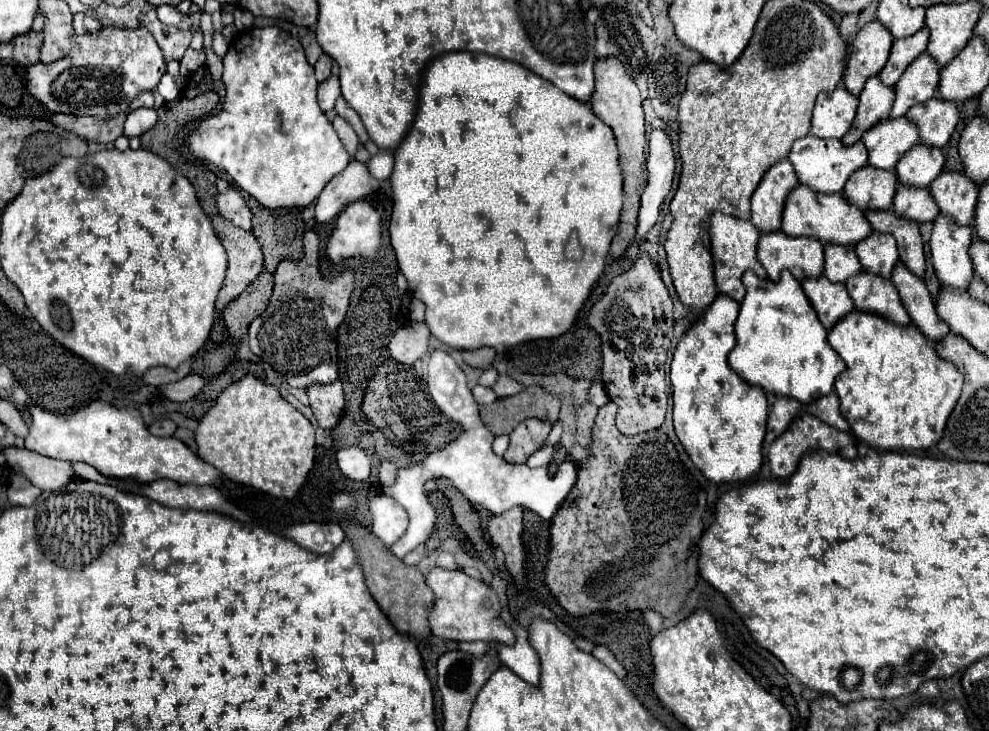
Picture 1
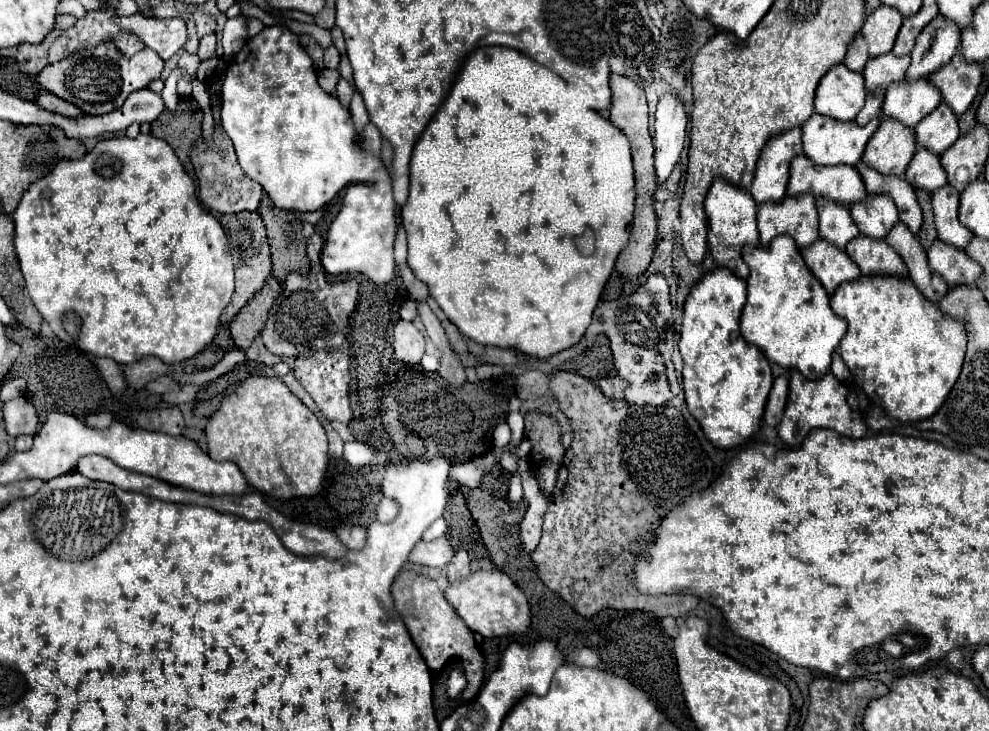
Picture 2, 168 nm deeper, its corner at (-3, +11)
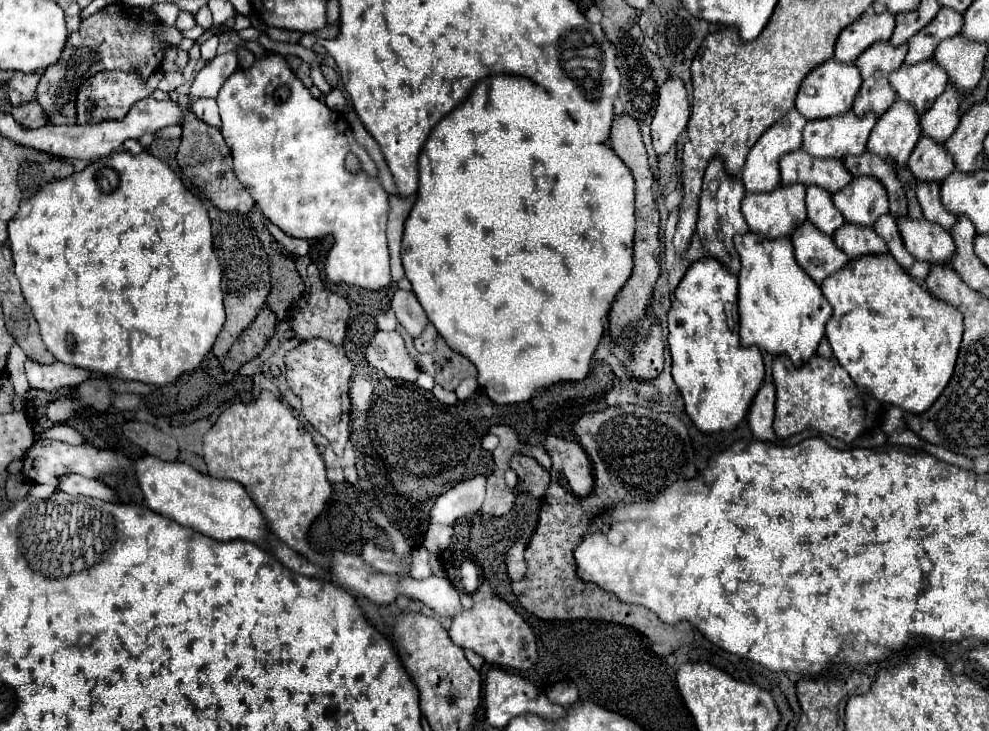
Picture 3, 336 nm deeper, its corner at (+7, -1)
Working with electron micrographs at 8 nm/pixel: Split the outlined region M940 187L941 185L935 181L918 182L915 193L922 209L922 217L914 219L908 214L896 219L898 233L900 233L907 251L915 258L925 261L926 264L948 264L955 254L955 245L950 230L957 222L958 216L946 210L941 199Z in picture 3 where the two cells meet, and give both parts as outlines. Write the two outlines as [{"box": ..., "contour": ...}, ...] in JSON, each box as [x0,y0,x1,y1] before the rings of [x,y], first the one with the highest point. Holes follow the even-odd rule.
[{"box":[916,181,958,230],"contour":[[[935,181],[918,182],[916,186],[916,199],[921,206],[922,216],[932,223],[938,223],[941,227],[952,230],[958,216],[946,210],[941,199],[941,185]]]},{"box":[896,214,955,264],"contour":[[[908,214],[896,219],[898,233],[907,251],[926,264],[948,264],[955,254],[955,245],[947,230],[925,216],[918,219]]]}]

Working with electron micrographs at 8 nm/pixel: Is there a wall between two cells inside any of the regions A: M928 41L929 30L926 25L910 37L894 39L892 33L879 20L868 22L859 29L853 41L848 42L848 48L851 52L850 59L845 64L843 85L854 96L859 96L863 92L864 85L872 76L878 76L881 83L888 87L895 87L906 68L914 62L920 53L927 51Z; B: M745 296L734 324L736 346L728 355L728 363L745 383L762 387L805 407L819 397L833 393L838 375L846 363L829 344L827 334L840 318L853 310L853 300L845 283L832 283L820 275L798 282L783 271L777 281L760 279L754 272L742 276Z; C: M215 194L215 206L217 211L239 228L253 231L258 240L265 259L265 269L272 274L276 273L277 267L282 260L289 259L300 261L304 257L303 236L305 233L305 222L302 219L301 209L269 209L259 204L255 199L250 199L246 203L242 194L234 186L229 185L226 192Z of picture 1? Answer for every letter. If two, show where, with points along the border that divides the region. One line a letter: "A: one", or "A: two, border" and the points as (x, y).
A: two, border (894, 39), (891, 43), (889, 56), (877, 75)
B: two, border (801, 282), (800, 284), (805, 296), (811, 303), (819, 322), (827, 331)
C: two, border (249, 203), (248, 206), (252, 215), (250, 218), (251, 230)

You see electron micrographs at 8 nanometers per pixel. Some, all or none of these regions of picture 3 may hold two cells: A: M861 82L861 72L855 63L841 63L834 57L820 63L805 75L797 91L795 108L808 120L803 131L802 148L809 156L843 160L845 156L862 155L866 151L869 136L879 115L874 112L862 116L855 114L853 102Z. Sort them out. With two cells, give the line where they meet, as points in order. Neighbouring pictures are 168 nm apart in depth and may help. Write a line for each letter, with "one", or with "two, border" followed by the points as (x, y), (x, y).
A: two, border (852, 108), (834, 116), (808, 120)

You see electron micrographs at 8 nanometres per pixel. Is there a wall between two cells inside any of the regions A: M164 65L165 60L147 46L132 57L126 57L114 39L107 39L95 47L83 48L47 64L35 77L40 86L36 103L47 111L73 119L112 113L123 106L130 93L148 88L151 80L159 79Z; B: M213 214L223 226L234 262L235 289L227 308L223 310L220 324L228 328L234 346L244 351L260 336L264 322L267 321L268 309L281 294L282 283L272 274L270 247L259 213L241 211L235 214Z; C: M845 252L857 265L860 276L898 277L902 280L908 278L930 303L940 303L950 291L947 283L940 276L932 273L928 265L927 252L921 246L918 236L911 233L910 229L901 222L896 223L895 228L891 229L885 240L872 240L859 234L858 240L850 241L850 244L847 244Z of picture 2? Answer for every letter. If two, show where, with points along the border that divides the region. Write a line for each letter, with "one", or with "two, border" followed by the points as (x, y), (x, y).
A: two, border (40, 88), (75, 104), (85, 114)
B: two, border (272, 274), (264, 281), (262, 287), (244, 303), (227, 323), (227, 326)
C: two, border (883, 240), (902, 260), (908, 277)

